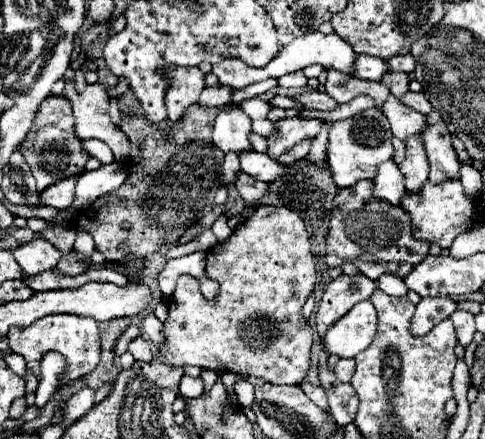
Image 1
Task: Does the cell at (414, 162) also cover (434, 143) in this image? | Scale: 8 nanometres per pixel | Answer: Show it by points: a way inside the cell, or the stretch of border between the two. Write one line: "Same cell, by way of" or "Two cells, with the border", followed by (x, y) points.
Two cells, with the border (422, 138), (423, 143), (425, 144), (427, 157), (429, 158), (430, 173), (428, 180)

